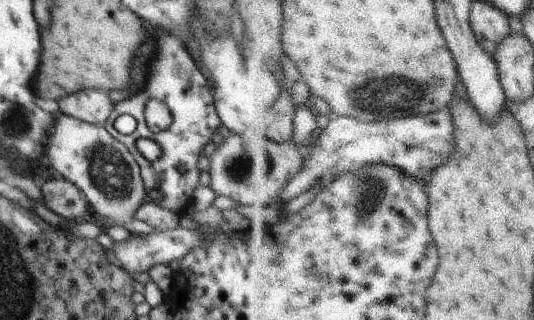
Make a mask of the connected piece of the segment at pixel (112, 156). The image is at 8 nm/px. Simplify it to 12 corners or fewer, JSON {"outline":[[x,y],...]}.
{"outline":[[54,118],[45,163],[103,220],[145,195],[131,151],[103,125]]}

